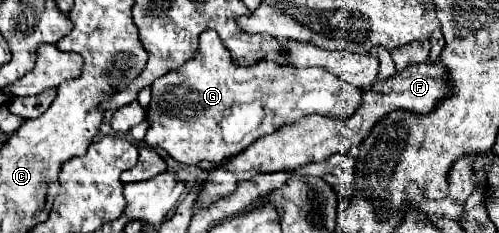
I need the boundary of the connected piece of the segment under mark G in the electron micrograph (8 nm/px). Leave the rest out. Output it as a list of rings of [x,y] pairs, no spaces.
[[[203,31],[199,51],[179,69],[151,85],[151,127],[145,135],[149,147],[167,151],[183,165],[203,161],[223,163],[253,141],[289,125],[305,115],[351,117],[361,103],[357,87],[321,67],[279,67],[259,61],[253,67],[233,65],[229,51],[215,31]]]

